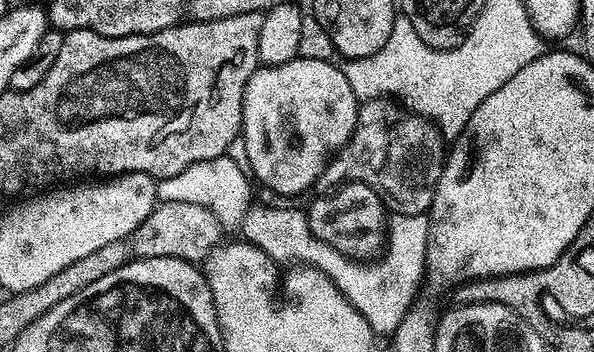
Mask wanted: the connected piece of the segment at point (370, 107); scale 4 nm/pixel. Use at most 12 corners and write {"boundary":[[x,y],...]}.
{"boundary":[[388,99],[365,101],[352,140],[315,183],[357,181],[393,214],[427,214],[442,137]]}

